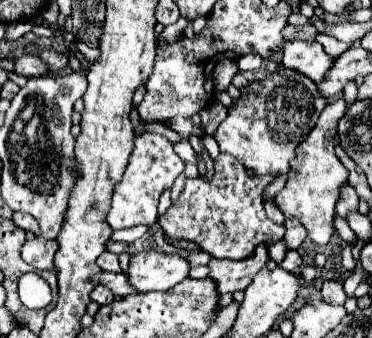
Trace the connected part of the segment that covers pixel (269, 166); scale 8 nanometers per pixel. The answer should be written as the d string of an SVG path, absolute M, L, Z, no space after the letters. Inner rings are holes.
M288 67L280 69L278 73L290 75L284 75L282 81L278 81L278 75L270 77L266 85L252 81L242 87L240 97L234 99L232 107L228 107L228 115L214 135L222 153L236 157L258 177L288 175L290 161L296 157L296 147L314 129L324 105L328 105L328 99L320 95L316 83L306 75ZM274 99L278 99L278 111L274 111Z

